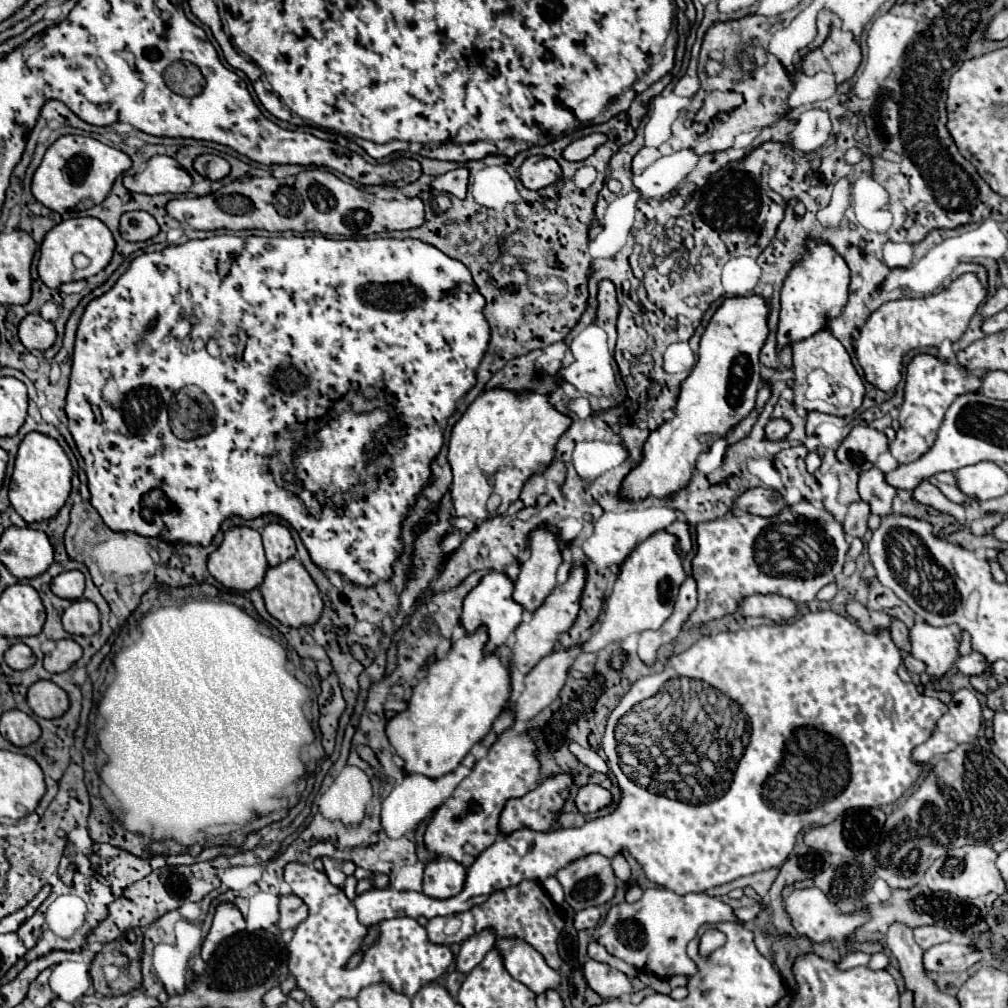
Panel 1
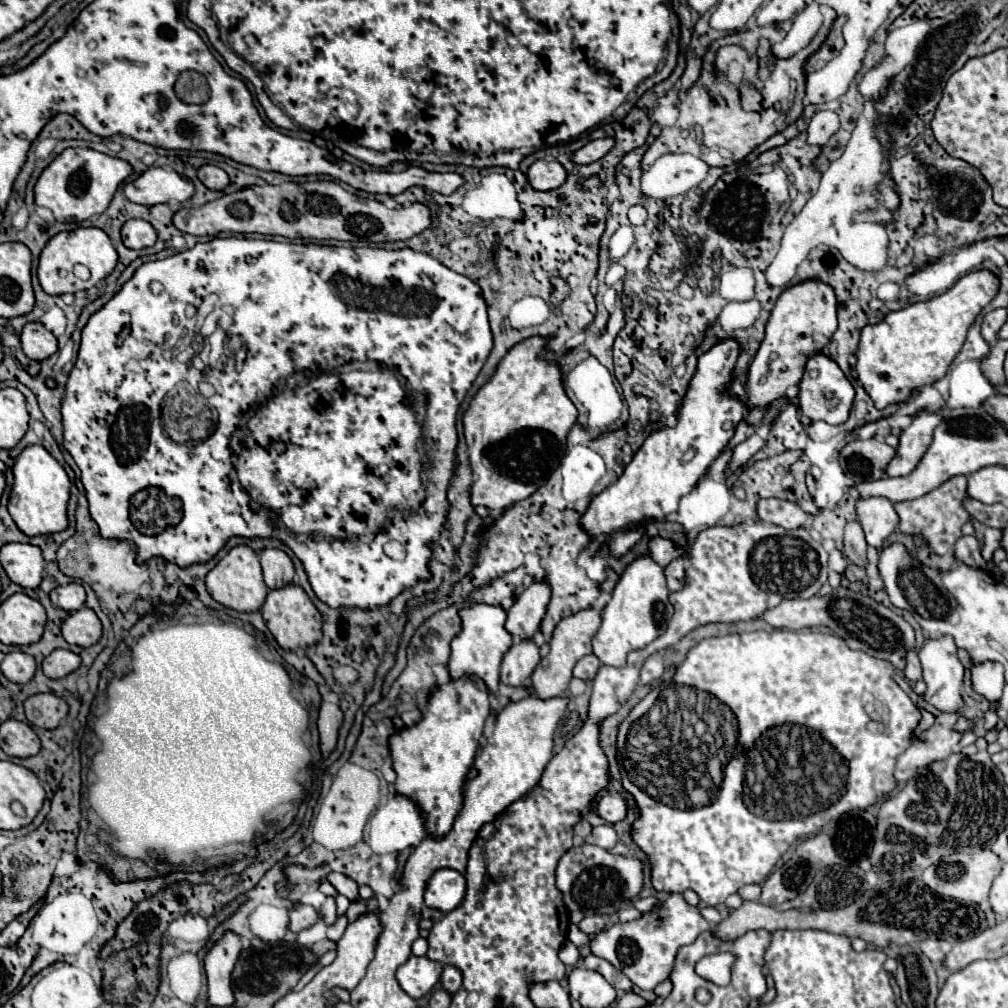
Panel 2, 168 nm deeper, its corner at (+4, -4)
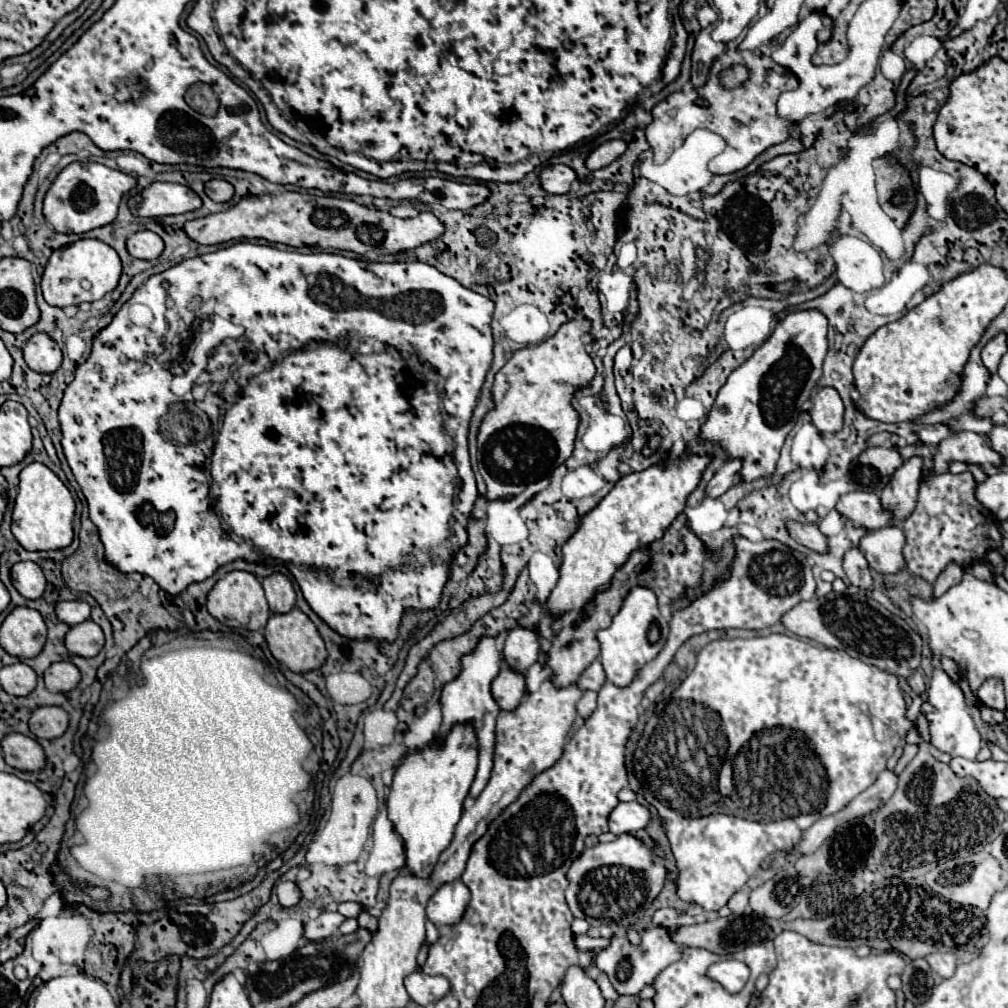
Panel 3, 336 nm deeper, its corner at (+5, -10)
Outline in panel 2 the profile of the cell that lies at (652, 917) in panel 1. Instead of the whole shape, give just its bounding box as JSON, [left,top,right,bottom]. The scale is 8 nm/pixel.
[589,894,711,990]

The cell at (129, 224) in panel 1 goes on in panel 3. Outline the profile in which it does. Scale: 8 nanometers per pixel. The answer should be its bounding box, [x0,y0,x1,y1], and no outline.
[126,230,164,260]

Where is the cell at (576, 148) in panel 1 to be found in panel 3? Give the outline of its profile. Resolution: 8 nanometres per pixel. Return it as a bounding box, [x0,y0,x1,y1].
[586,140,628,170]

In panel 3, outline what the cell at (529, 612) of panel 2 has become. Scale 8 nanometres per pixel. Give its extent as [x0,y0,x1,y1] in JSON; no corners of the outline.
[504,628,540,674]

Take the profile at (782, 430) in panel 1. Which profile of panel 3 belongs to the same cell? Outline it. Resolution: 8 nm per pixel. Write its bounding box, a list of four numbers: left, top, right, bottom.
[704,460,742,498]

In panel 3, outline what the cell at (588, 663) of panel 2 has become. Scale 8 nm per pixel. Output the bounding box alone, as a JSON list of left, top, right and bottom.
[578,660,606,692]

